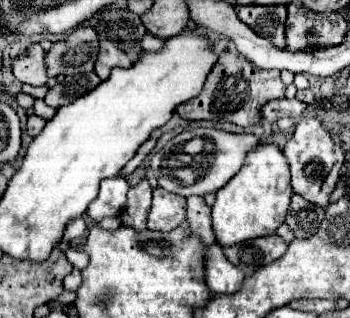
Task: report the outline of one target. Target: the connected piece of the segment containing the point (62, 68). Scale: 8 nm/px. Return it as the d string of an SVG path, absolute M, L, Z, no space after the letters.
M77 27L65 39L53 43L47 51L47 77L89 73L99 53L99 41L93 27Z

